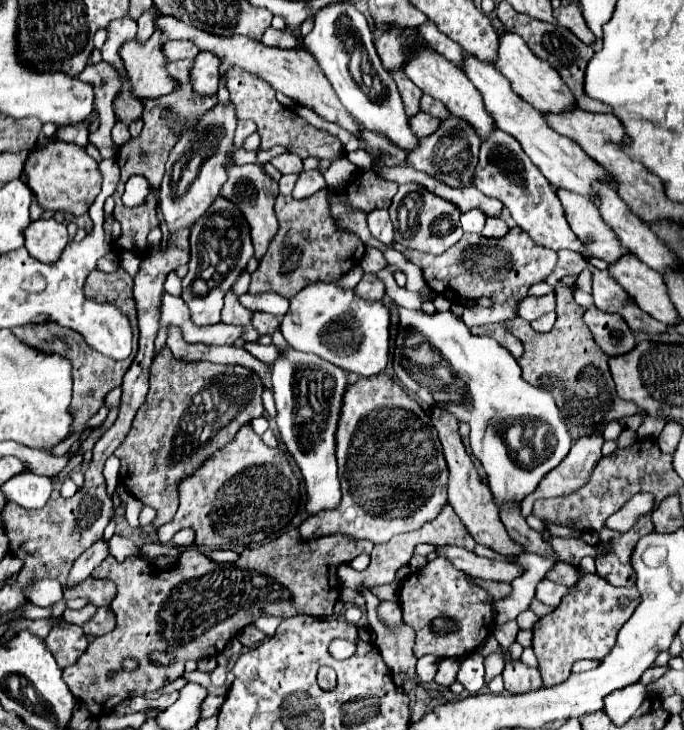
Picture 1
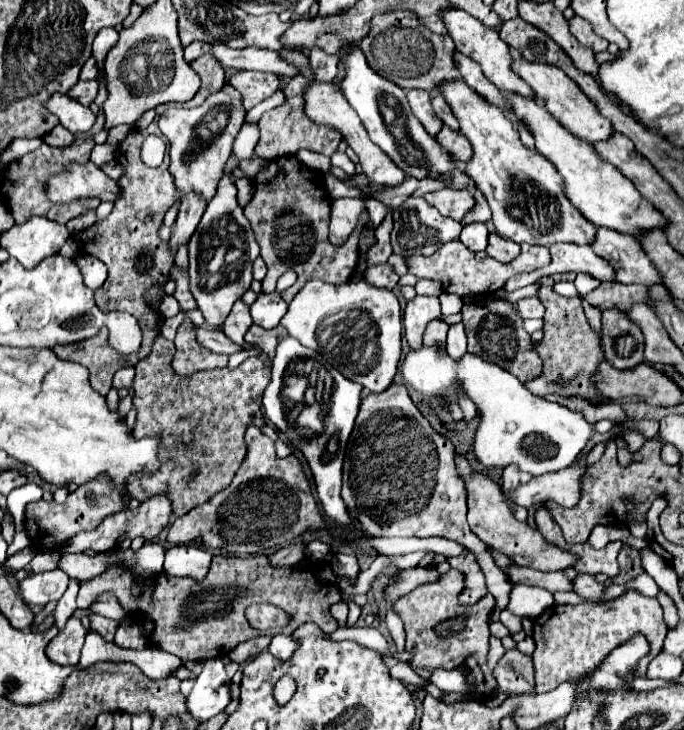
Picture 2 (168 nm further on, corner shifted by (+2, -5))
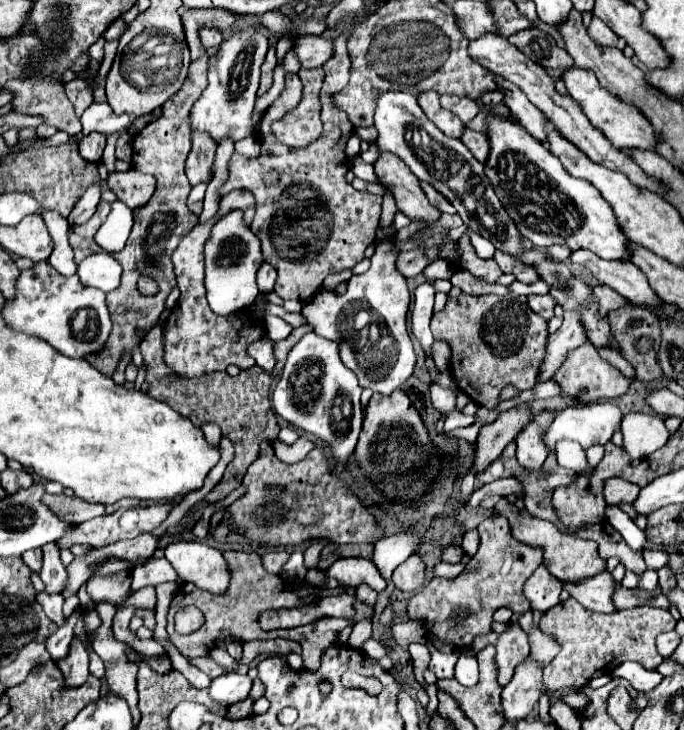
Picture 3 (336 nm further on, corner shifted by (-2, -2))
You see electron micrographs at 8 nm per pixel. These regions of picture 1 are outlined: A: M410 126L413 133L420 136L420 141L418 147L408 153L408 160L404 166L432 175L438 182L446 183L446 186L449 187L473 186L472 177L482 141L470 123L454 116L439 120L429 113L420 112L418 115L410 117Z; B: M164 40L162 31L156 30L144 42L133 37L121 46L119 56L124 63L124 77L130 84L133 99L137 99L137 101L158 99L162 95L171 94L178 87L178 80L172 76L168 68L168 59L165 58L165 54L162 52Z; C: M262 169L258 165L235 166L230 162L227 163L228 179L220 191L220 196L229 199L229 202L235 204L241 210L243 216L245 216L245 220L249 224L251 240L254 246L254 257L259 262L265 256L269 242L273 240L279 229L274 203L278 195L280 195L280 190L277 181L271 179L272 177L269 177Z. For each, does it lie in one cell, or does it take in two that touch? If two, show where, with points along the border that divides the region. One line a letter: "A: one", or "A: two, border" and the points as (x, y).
A: two, border (441, 120), (436, 130), (420, 138)
B: one
C: one

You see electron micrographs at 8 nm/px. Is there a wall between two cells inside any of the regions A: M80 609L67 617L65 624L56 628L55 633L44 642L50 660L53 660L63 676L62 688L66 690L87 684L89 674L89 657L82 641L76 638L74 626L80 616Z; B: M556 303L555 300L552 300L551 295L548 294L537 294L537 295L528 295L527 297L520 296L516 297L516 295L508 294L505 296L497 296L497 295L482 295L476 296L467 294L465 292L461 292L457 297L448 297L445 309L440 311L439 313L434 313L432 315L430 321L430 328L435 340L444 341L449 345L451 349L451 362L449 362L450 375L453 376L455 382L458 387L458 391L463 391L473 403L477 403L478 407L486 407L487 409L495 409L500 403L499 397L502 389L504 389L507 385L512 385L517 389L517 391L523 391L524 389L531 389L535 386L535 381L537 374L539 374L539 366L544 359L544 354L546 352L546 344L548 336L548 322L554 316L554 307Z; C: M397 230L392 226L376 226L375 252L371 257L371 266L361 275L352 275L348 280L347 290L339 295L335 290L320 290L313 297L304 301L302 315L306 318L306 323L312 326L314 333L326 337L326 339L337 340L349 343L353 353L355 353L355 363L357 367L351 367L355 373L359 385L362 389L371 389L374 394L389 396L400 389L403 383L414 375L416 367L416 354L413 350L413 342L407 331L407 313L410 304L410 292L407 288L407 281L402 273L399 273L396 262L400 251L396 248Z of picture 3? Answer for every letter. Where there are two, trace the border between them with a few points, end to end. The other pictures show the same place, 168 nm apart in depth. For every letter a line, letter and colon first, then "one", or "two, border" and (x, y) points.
A: two, border (74, 636), (70, 642), (66, 657), (60, 659), (57, 663)
B: two, border (527, 297), (527, 303), (548, 321)
C: one

